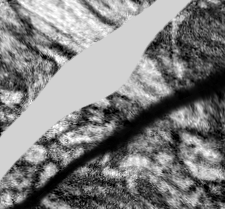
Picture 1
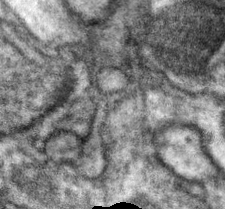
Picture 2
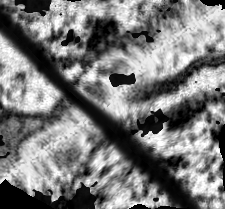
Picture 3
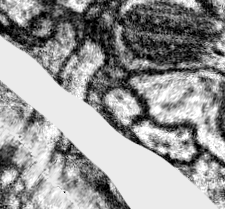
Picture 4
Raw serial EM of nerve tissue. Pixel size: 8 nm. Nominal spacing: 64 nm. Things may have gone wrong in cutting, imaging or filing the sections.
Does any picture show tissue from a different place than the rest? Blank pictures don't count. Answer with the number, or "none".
3

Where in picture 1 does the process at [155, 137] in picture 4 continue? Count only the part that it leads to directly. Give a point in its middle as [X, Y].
[199, 154]

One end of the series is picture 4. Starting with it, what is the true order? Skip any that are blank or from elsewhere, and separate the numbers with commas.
4, 2, 1

